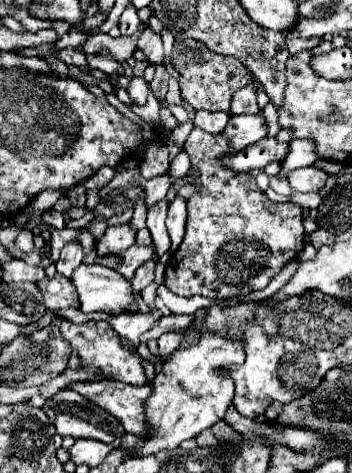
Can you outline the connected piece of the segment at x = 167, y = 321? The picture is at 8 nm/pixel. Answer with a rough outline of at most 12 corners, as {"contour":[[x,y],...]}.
{"contour":[[163,315],[141,343],[159,339],[169,331],[183,331],[193,321],[191,315]]}

